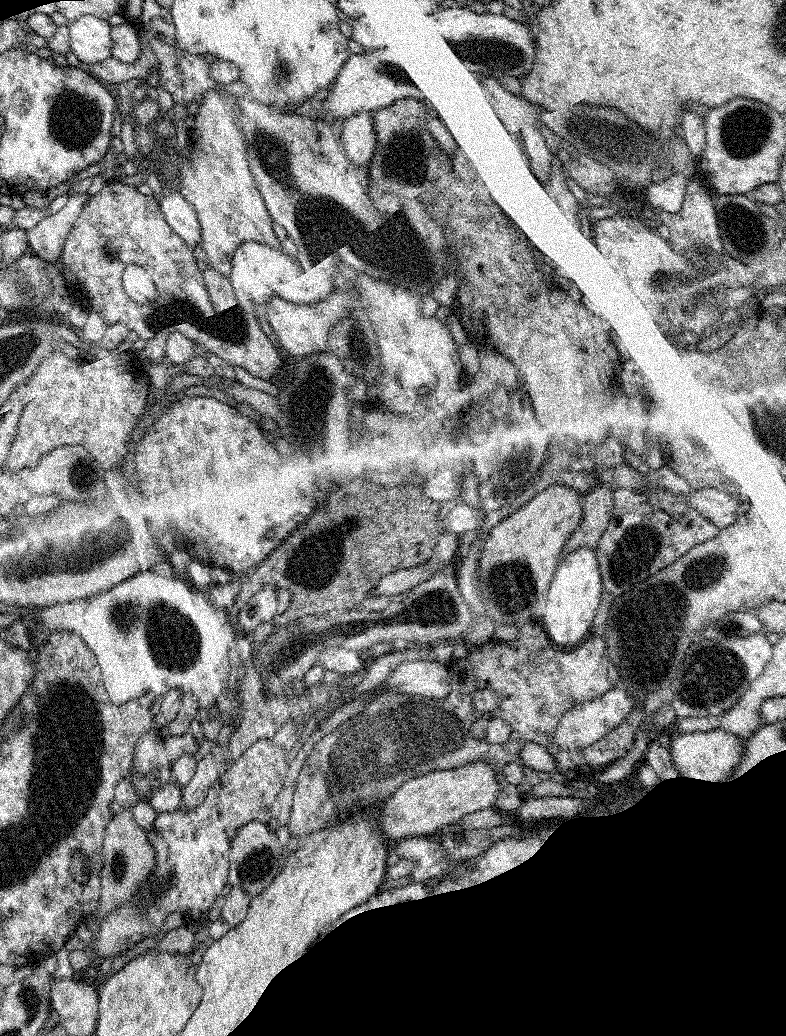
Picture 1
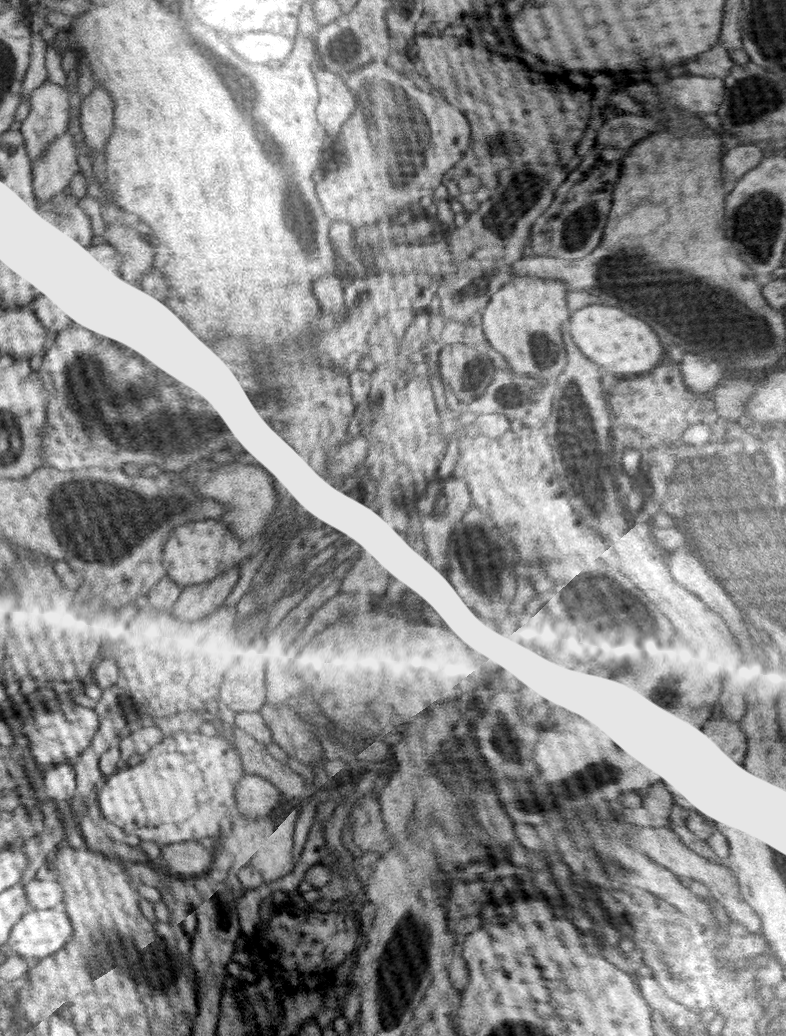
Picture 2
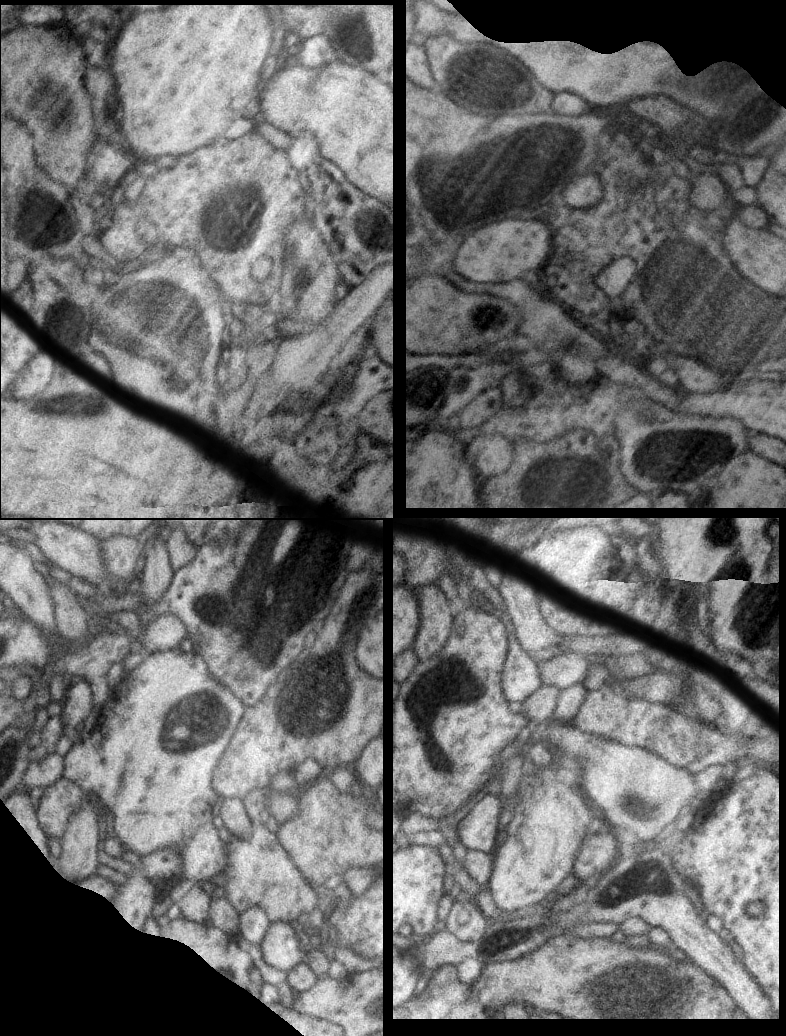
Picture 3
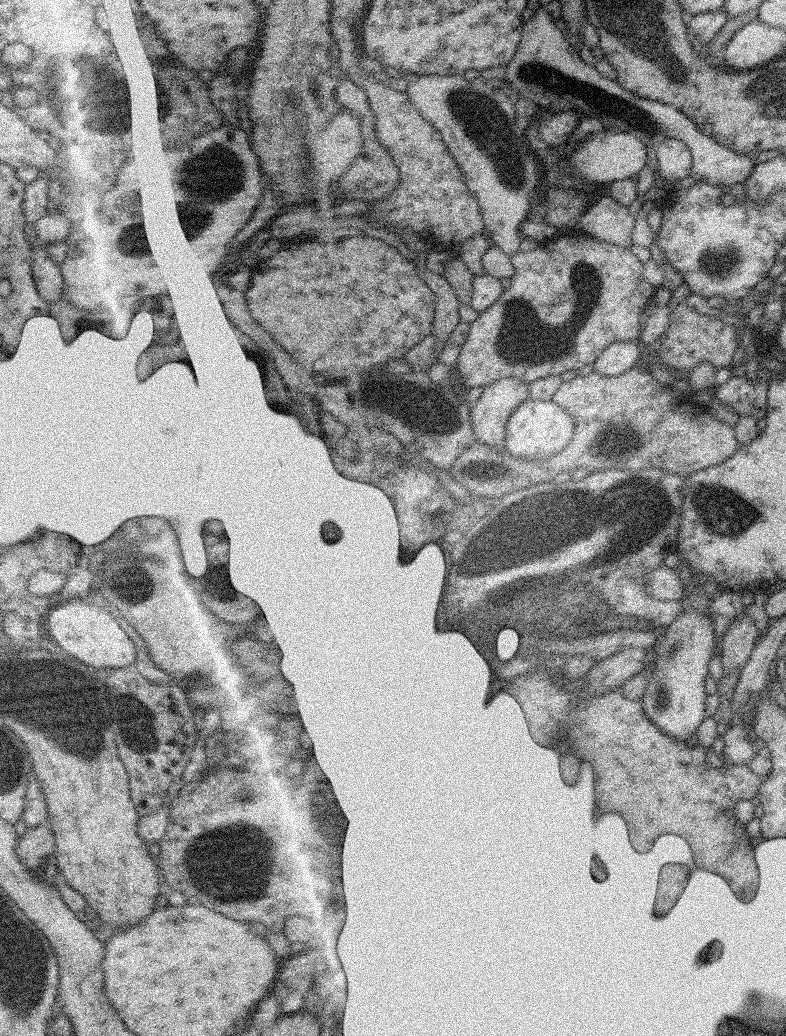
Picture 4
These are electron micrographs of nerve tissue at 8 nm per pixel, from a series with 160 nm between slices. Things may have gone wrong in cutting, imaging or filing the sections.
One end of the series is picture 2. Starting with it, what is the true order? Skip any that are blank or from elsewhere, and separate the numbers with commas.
2, 3, 4, 1

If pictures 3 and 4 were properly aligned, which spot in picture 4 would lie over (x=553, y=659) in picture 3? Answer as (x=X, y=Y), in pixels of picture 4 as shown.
(x=449, y=278)

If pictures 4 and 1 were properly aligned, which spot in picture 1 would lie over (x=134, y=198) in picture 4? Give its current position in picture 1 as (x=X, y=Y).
(x=152, y=668)

